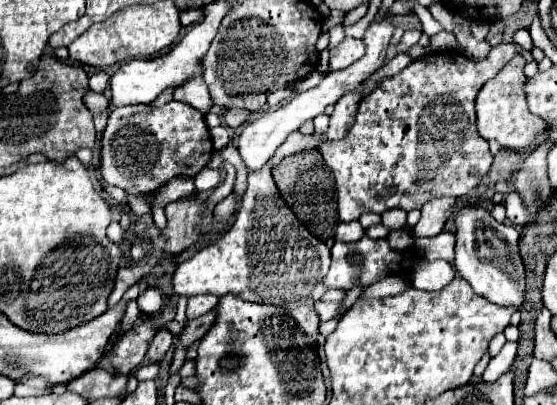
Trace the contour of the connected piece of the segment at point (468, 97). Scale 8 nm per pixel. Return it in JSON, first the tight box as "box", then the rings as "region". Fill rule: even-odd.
{"box":[320,43,516,221],"region":[[[500,43],[496,47],[492,47],[490,55],[482,61],[474,61],[464,57],[462,53],[436,53],[436,55],[424,55],[420,59],[416,59],[414,63],[410,63],[402,73],[386,79],[380,87],[376,87],[368,97],[364,97],[358,103],[358,113],[356,113],[356,121],[350,127],[350,131],[346,133],[344,139],[340,141],[328,141],[320,147],[320,153],[326,161],[326,165],[330,167],[334,181],[336,181],[336,191],[338,191],[338,213],[340,213],[340,221],[356,221],[362,213],[366,211],[374,211],[374,213],[384,213],[386,209],[404,209],[404,211],[412,211],[412,209],[422,209],[426,201],[434,199],[434,197],[442,197],[442,195],[454,195],[454,197],[464,197],[468,195],[474,187],[478,187],[478,183],[482,181],[482,177],[490,171],[492,167],[492,153],[488,149],[488,141],[484,141],[478,131],[476,131],[476,111],[474,111],[474,101],[478,91],[482,89],[482,85],[490,79],[496,77],[496,73],[516,55],[516,45],[512,43]]]}

